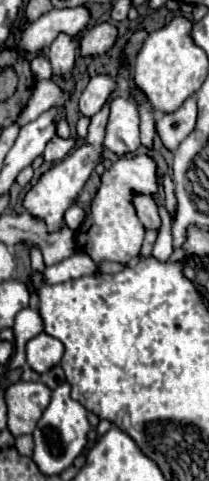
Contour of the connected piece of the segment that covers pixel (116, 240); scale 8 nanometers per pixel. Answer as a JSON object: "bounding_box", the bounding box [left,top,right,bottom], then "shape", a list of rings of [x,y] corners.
{"bounding_box":[76,154,158,264],"shape":[[[148,154],[140,156],[122,156],[118,158],[110,170],[104,172],[100,190],[92,202],[90,214],[84,218],[84,226],[76,230],[76,242],[78,250],[86,252],[96,264],[102,260],[128,264],[134,256],[140,254],[140,246],[144,240],[144,228],[136,216],[136,210],[132,206],[132,192],[142,194],[156,194],[158,192],[158,172],[156,164]]]}

